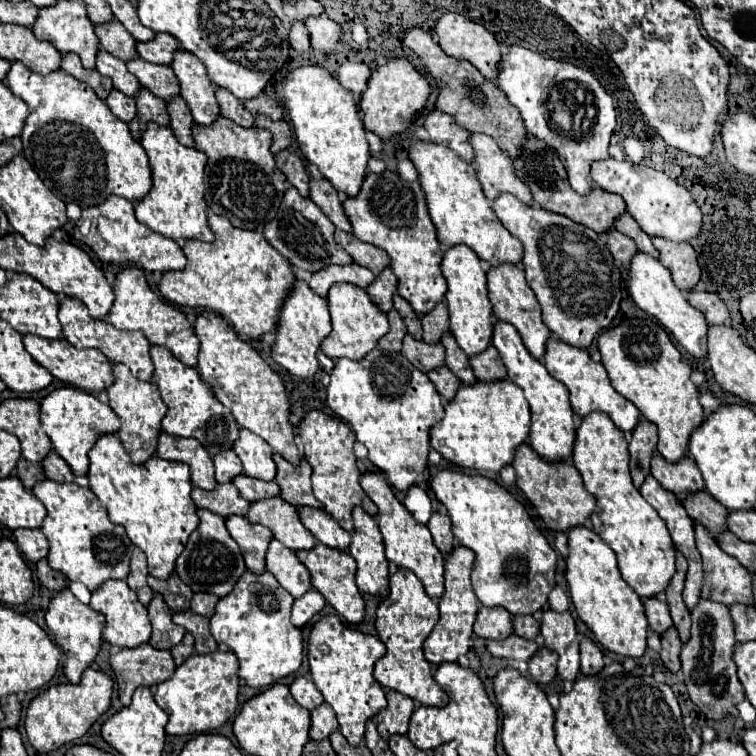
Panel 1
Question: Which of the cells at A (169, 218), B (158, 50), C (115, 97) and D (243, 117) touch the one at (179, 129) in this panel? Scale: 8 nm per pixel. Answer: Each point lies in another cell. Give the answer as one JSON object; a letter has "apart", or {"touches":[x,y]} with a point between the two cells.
{"A":{"touches":[178,139]},"B":"apart","C":"apart","D":"apart"}

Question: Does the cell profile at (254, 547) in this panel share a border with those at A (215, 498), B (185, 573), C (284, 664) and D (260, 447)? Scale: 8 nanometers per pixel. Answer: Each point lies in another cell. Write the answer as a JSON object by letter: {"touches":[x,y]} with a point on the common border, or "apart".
{"A":{"touches":[234,514]},"B":{"touches":[236,542]},"C":{"touches":[254,571]},"D":"apart"}

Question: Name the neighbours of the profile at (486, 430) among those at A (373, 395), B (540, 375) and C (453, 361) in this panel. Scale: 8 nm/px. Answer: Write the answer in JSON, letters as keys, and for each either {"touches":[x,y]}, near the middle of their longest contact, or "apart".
{"A":{"touches":[434,423]},"B":{"touches":[527,403]},"C":{"touches":[469,384]}}

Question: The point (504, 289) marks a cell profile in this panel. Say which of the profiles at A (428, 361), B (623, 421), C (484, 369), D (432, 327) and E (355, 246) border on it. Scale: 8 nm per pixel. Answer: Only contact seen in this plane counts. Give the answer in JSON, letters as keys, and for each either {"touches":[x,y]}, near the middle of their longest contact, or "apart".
{"A":"apart","B":{"touches":[544,347]},"C":"apart","D":"apart","E":"apart"}

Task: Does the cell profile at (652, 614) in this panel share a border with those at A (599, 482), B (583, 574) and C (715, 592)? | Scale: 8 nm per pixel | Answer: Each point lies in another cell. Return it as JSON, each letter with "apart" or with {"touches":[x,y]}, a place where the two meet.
{"A":{"touches":[653,596]},"B":{"touches":[644,613]},"C":"apart"}

